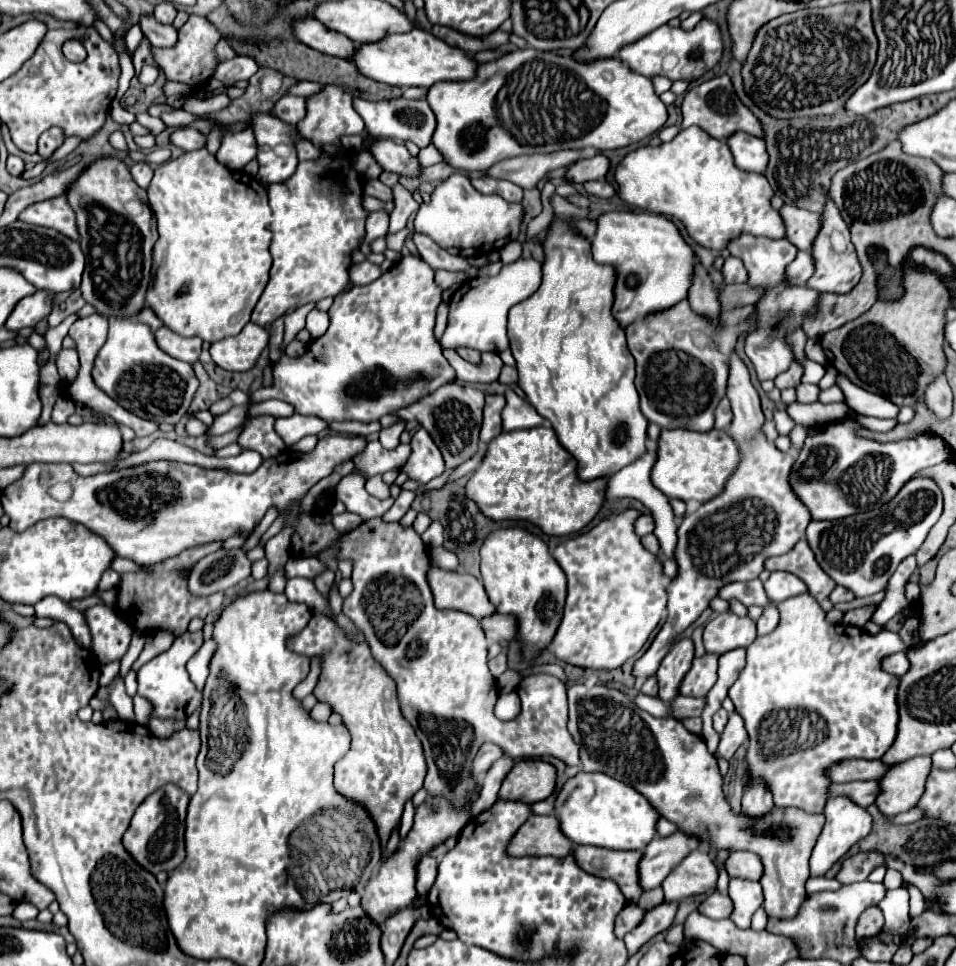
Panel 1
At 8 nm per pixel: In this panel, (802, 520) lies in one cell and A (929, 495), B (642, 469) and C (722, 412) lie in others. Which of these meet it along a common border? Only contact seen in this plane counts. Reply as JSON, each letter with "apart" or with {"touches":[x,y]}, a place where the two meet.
{"A":{"touches":[806,528]},"B":{"touches":[677,540]},"C":{"touches":[730,409]}}

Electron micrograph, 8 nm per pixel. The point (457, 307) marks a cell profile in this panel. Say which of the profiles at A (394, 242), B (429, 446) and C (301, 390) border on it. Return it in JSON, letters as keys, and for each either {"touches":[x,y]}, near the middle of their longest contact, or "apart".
{"A":"apart","B":"apart","C":{"touches":[439,344]}}

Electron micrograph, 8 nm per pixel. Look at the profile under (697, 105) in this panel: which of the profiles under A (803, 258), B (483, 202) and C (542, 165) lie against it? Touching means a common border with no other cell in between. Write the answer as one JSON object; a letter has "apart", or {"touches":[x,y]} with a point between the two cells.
{"A":"apart","B":"apart","C":"apart"}

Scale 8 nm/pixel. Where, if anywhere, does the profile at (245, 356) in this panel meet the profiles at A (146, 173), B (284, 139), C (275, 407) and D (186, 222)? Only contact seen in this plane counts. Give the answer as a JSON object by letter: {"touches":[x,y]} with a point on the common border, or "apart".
{"A":"apart","B":"apart","C":"apart","D":{"touches":[229,335]}}

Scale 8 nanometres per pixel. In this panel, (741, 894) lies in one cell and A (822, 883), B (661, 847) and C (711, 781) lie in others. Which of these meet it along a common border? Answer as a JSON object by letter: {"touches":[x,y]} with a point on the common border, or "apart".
{"A":"apart","B":"apart","C":{"touches":[762,892]}}

